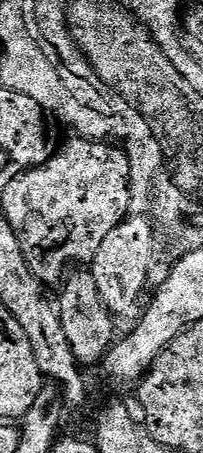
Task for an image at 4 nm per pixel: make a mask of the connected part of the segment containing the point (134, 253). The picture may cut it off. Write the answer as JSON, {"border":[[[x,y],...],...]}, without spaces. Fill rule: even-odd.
{"border":[[[130,215],[117,228],[113,228],[109,235],[105,236],[104,243],[91,263],[97,290],[106,307],[115,316],[127,313],[136,304],[147,284],[151,268],[155,266],[154,223],[141,216],[143,215]]]}

